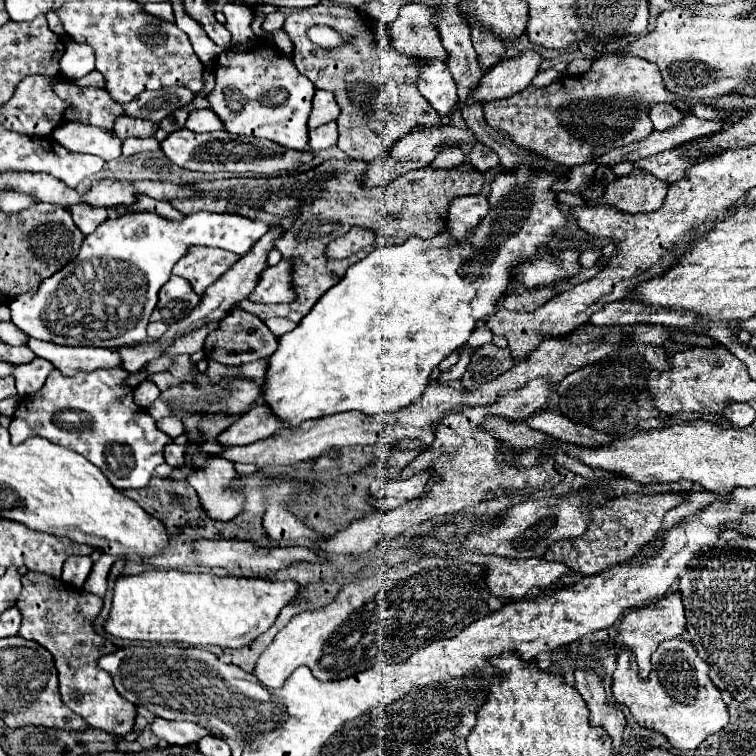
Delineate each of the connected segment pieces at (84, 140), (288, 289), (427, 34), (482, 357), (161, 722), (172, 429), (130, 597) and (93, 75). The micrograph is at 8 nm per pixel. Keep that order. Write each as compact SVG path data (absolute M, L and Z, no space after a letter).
M63 123L53 131L53 139L69 151L91 153L105 161L117 159L123 145L123 139L119 139L115 133L107 135L107 131L99 127L87 127L81 123Z
M281 259L277 265L261 273L259 285L249 295L253 303L287 303L295 301L295 289L289 285L291 259Z
M407 3L401 7L399 17L389 25L393 47L413 59L447 59L435 31L429 3Z
M493 343L481 345L471 355L467 371L461 377L461 385L463 385L463 389L473 391L481 383L497 379L499 375L509 371L513 367L513 363L515 361L513 361L509 349L499 349Z
M157 719L151 723L151 731L167 741L169 745L191 745L203 739L205 735L213 735L211 731L195 725L195 723L179 723L179 721L167 721L167 719Z
M167 417L167 419L161 419L157 421L157 427L167 433L169 437L177 437L177 435L183 435L185 433L185 427L181 423L181 419L173 419L173 417Z
M151 569L135 577L121 577L115 583L113 607L105 631L121 639L239 649L263 635L275 623L279 611L299 599L299 591L301 585L297 581Z
M91 71L87 77L75 81L75 85L81 85L81 87L85 87L85 85L91 85L91 87L105 87L105 79L103 79L103 75L101 75L99 71Z

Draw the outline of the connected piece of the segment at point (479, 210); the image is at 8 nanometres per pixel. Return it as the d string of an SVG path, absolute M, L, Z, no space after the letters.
M483 195L457 197L449 205L449 219L453 219L453 221L469 219L469 231L471 231L483 221L487 211L489 211L489 203L487 203L487 197L483 197Z

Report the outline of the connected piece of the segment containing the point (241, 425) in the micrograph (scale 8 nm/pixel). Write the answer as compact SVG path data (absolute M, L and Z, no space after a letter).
M259 403L255 409L239 417L231 427L227 427L221 435L217 435L215 441L223 447L249 445L259 439L267 439L281 427L283 427L283 421L277 419L265 403Z

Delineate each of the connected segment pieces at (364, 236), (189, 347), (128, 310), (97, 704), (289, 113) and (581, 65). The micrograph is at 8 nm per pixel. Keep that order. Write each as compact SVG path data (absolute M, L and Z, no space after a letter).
M353 227L347 235L335 239L333 243L327 245L327 257L331 259L345 259L353 253L357 253L359 249L371 245L375 241L373 231L363 229L363 227Z
M211 321L211 323L207 323L205 327L199 327L199 329L191 331L191 335L181 335L181 337L175 341L175 345L171 345L171 347L167 349L165 356L173 357L173 355L181 355L181 353L191 355L191 353L195 353L195 351L201 351L205 337L207 337L211 331L215 331L217 325L219 325L219 321Z
M149 211L109 217L95 233L85 237L75 261L45 279L35 293L25 293L11 301L11 320L30 337L57 345L115 349L143 343L147 341L145 329L157 305L157 293L189 247L219 247L245 255L267 231L263 221L231 213L197 211L179 221L169 221Z
M27 571L21 577L21 583L23 591L17 599L17 609L23 621L19 635L37 641L55 657L63 703L95 729L115 735L131 733L137 717L135 707L117 693L111 675L97 667L97 661L103 655L117 649L111 641L93 631L93 621L101 613L103 601L77 587L65 587L61 579L51 579L37 571Z
M257 43L251 51L223 51L215 65L217 85L209 93L211 109L223 119L225 129L237 135L271 139L283 147L303 151L309 141L307 117L315 85L307 81L279 49Z
M579 57L579 59L575 59L575 61L571 61L571 63L567 65L565 73L569 73L569 75L581 75L581 73L585 73L585 71L589 69L589 65L591 65L589 59Z

